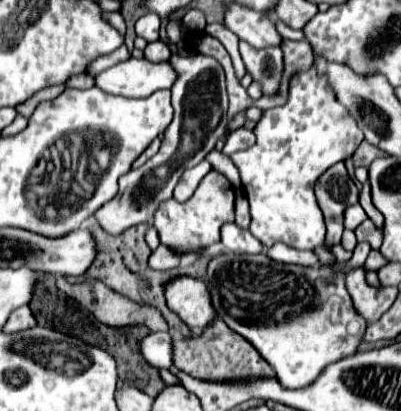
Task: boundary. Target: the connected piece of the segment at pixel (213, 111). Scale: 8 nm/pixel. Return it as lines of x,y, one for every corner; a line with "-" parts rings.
205,54
171,56
179,78
173,84
173,120
165,128
159,152
141,168
131,170
119,178
119,192
113,200
95,212
95,220
109,234
121,234
129,226
153,222
153,210
173,196
173,188
187,168
197,166
219,138
227,134
227,88
221,64

